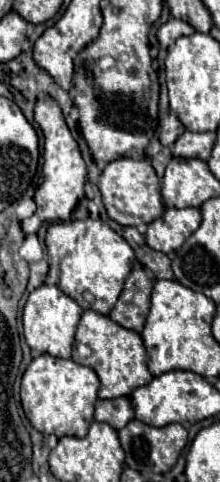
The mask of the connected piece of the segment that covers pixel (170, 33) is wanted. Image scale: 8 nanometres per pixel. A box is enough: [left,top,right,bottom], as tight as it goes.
[157,19,195,49]

